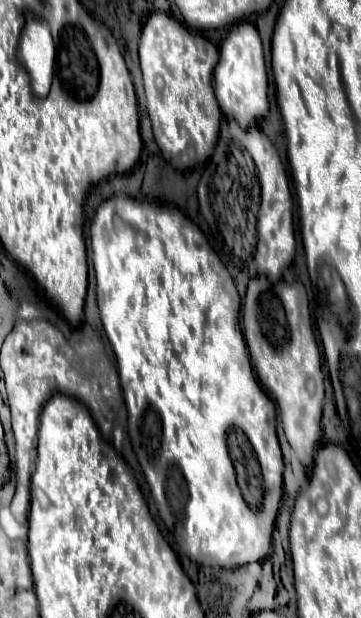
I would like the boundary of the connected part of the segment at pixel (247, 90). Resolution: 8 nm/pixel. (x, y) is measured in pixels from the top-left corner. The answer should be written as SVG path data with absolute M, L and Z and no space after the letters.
M238 22L230 28L220 46L220 62L214 68L214 92L220 108L242 128L258 122L268 114L268 74L260 34L254 24Z

